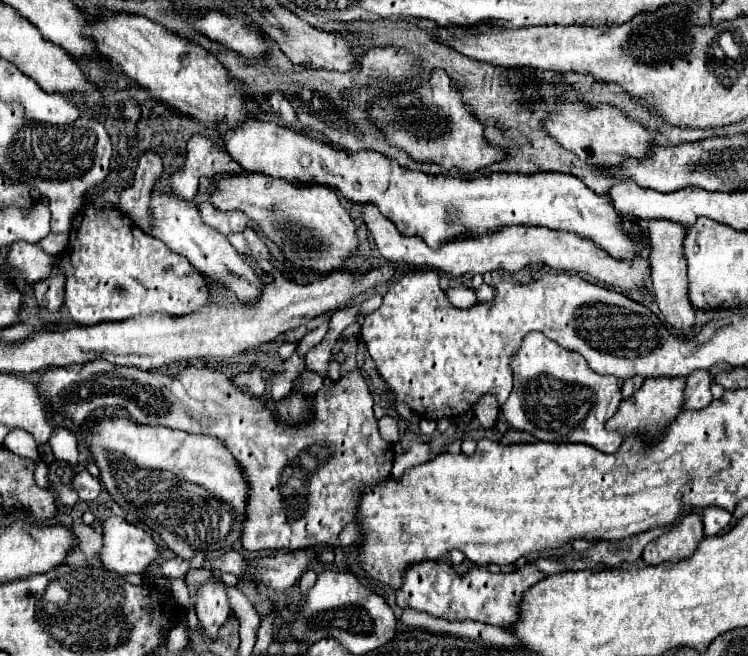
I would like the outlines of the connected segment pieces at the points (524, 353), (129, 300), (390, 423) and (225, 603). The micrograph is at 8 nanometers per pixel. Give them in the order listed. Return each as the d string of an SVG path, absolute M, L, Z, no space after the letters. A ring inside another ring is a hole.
M538 331L522 339L522 345L512 355L510 367L514 387L506 403L500 405L500 411L512 429L532 433L540 441L588 443L602 453L618 451L624 437L620 431L608 431L606 423L622 401L620 379L598 375L578 351L564 349Z
M92 205L82 209L74 219L72 239L68 243L68 249L64 249L61 259L54 259L34 243L18 241L10 247L8 261L16 271L24 273L26 281L44 281L52 275L54 266L58 267L66 277L66 309L70 311L72 319L78 325L124 321L134 315L156 313L156 311L170 315L188 315L188 313L200 313L200 309L210 303L210 289L206 285L206 279L188 263L188 259L170 251L162 241L154 239L152 235L146 235L140 227L132 223L130 217L126 217L118 209L96 211Z
M384 415L382 419L378 420L378 427L380 435L385 441L388 443L395 444L400 440L400 433L398 429L398 425L396 425L396 421L392 419L392 417L388 417L388 415Z
M222 579L206 581L196 593L196 615L200 625L210 637L216 637L218 629L230 615L230 601Z

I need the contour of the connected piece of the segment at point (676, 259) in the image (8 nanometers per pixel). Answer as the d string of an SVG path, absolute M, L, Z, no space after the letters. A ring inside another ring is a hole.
M650 219L648 235L652 243L650 265L652 265L652 289L654 289L656 303L666 323L672 329L676 329L680 335L688 335L696 325L696 307L692 307L688 299L688 277L686 277L686 259L684 259L686 227L668 219L654 219L654 221Z

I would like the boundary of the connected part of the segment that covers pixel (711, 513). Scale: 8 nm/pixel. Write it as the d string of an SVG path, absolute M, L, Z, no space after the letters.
M708 507L706 511L702 511L702 521L704 521L704 533L716 535L720 533L728 523L730 523L732 515L726 509L718 509L718 507Z

